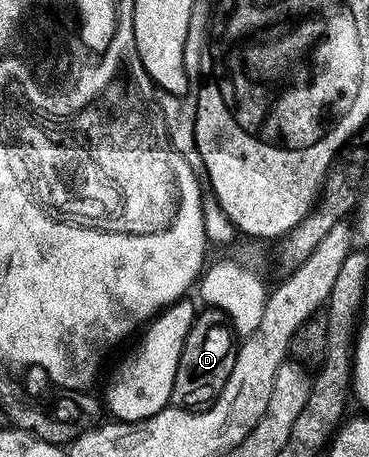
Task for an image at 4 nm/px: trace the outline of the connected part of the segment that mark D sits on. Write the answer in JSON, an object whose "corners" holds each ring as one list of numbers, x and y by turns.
{"corners":[[205,307,198,312,195,323,191,323,187,343,183,343,183,355,179,355,179,371,175,371,172,404,176,408,196,411,212,405,223,391,231,367,235,367,237,345,233,337,235,333,224,309]]}

